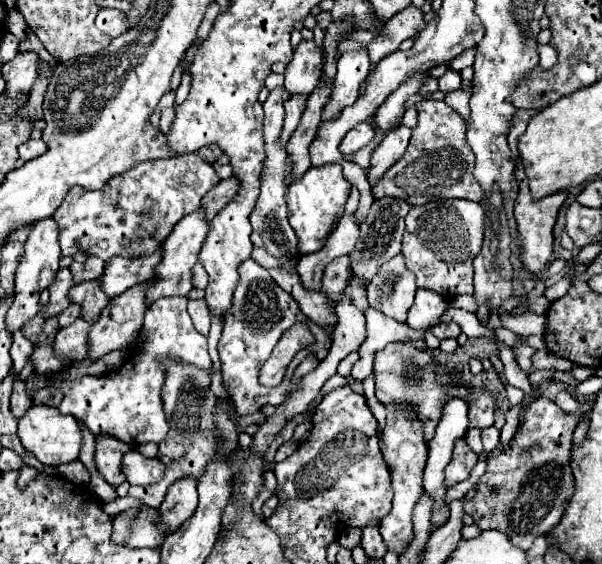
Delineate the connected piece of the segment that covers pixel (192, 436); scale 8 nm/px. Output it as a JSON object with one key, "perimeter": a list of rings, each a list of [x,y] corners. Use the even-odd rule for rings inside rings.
{"perimeter":[[[168,363],[166,383],[164,383],[164,413],[170,423],[170,431],[166,439],[158,445],[158,459],[166,465],[166,473],[160,483],[150,487],[130,487],[128,495],[142,501],[148,507],[158,509],[164,501],[164,493],[168,485],[184,473],[192,473],[196,479],[204,473],[204,465],[208,463],[208,453],[212,453],[212,437],[208,437],[208,413],[212,413],[212,401],[216,395],[210,391],[210,373],[196,369],[188,363]]]}

